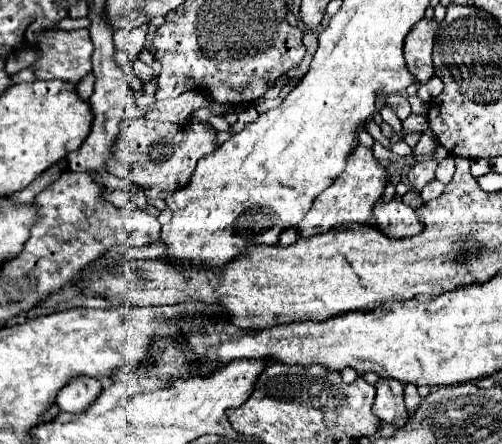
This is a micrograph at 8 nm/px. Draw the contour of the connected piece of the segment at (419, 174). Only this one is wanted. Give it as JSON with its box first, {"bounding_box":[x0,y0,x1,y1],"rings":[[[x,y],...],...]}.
{"bounding_box":[408,145,450,189],"rings":[[[440,145],[440,147],[434,151],[432,159],[422,161],[422,163],[416,163],[416,165],[410,169],[410,173],[408,173],[408,179],[410,179],[412,187],[414,187],[414,189],[422,189],[428,181],[432,181],[436,169],[438,169],[438,165],[440,165],[440,161],[446,159],[448,155],[450,155],[450,153]]]}

